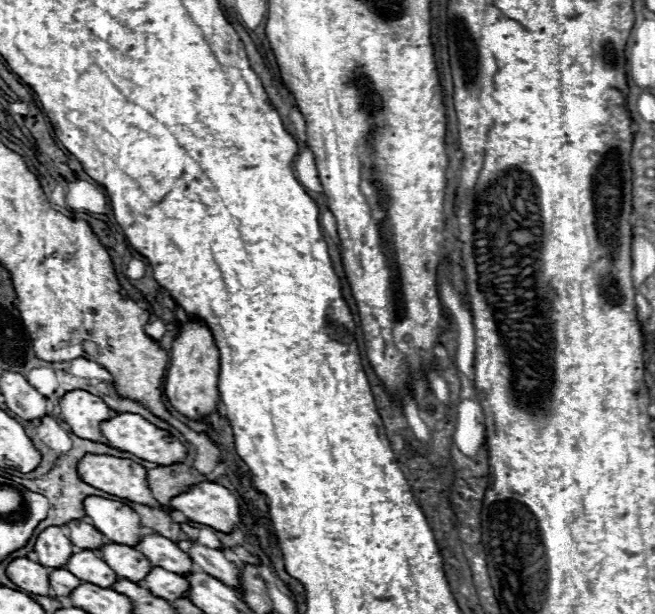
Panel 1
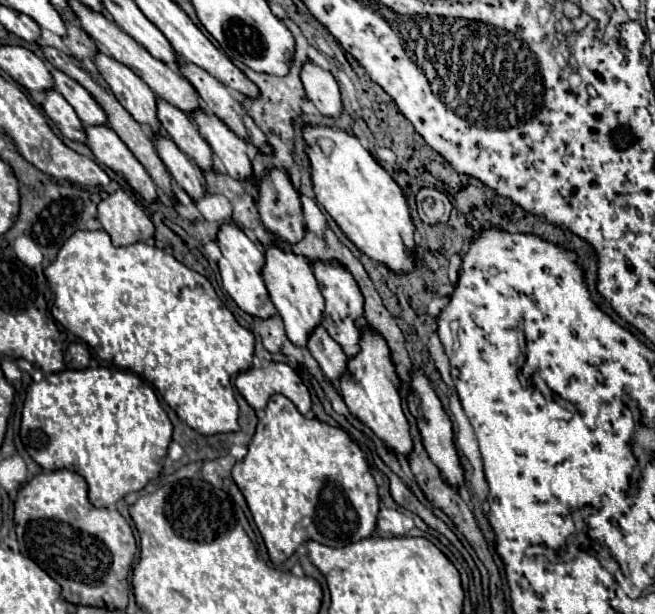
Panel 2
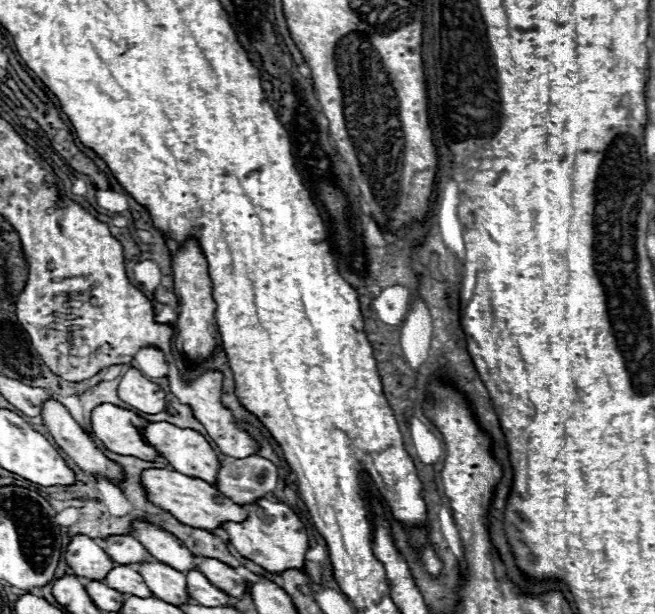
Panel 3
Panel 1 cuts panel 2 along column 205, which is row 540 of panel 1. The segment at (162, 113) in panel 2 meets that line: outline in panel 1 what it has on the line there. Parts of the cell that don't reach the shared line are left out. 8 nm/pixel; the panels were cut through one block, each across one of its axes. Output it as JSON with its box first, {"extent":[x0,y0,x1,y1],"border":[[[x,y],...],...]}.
{"extent":[136,534,194,574],"border":[[[160,534],[142,536],[140,542],[136,544],[136,550],[148,556],[152,566],[160,564],[162,568],[172,568],[172,572],[180,572],[180,574],[192,572],[194,568],[194,562],[188,558],[188,554],[182,552],[172,540]]]}

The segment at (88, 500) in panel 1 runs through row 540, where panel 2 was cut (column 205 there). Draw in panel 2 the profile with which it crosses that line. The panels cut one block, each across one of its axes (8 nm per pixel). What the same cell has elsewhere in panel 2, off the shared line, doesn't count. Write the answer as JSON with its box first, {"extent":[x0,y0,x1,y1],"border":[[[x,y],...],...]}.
{"extent":[190,110,254,180],"border":[[[204,110],[194,112],[190,118],[196,120],[200,134],[208,140],[214,154],[222,160],[228,176],[234,180],[250,180],[254,176],[250,162],[250,146],[244,144],[234,132],[228,132],[216,116],[206,114]]]}

